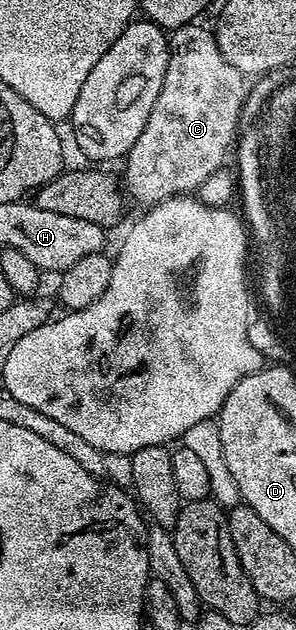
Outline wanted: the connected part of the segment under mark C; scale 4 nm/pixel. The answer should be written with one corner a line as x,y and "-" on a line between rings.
197,21
184,24
180,28
176,28
169,35
170,39
170,59
168,60
168,72
164,72
164,84
160,88
160,96
156,96
156,104
152,108
152,116
148,116
148,124
144,124
144,132
140,132
140,140
136,140
136,144
132,144
130,153
124,159
126,165
126,182
124,178
124,190
127,195
130,194
136,201
142,205
142,208
149,208
164,202
169,198
179,196
193,195
200,188
200,184
204,184
204,180
208,180
208,176
212,176
212,172
223,169
227,165
226,153
231,153
232,147
235,145
236,139
239,137
238,117
242,114
242,105
246,102
246,82
247,75
242,74
236,68
232,68
232,64
228,64
228,60
224,60
224,56
218,47
218,40
213,29
210,30
206,26
198,26

